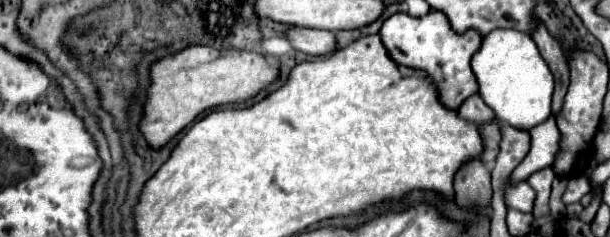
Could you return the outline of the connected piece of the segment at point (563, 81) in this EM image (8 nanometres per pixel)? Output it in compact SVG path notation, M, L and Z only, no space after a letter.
M537 23L533 27L531 39L537 43L545 63L549 65L553 77L555 77L555 91L553 91L553 113L561 111L567 87L569 87L569 67L565 61L565 55L561 51L561 45L557 43L555 37L551 37L551 33L547 31L547 27L541 23Z

